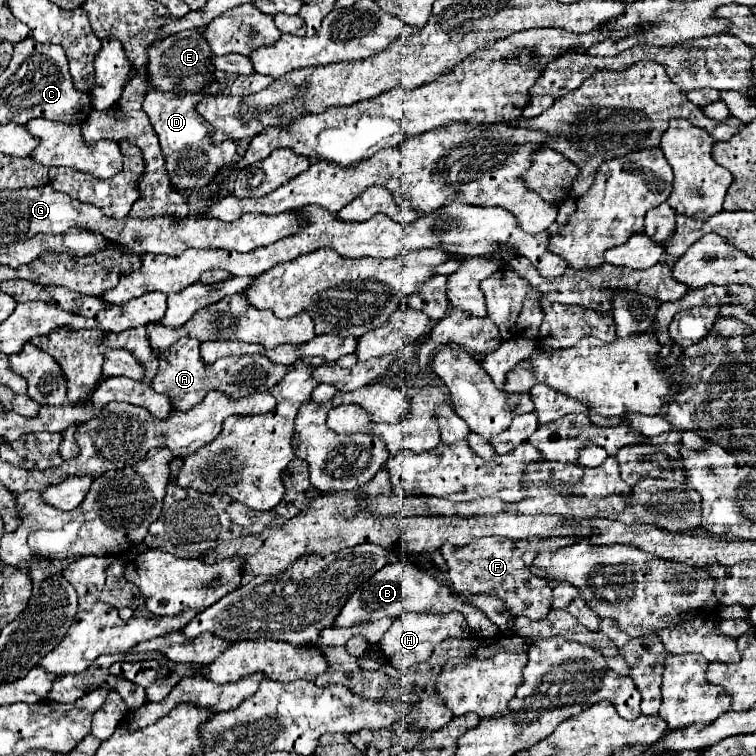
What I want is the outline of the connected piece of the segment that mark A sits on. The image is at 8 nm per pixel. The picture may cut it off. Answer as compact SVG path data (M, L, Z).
M183 337L177 343L173 343L171 349L157 353L159 357L159 369L153 381L155 391L167 393L171 407L177 411L187 411L201 403L209 391L223 391L229 399L241 399L255 393L267 393L271 387L275 387L287 371L291 371L291 365L273 363L265 355L239 355L239 357L221 357L215 363L207 365L199 357L199 345L197 339Z

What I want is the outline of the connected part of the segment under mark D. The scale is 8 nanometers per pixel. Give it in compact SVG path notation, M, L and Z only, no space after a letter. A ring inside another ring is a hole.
M147 89L147 95L145 95L145 101L143 101L143 111L149 115L151 119L151 125L159 137L159 143L161 143L161 151L163 151L163 157L165 157L165 167L167 167L167 173L171 177L171 185L175 187L175 191L179 191L181 195L191 195L191 193L199 193L203 191L211 181L213 177L219 173L219 169L227 163L233 161L233 155L235 155L235 141L223 141L219 145L213 145L211 143L211 129L209 125L203 121L203 117L193 109L195 101L203 95L201 93L195 93L195 95L183 95L183 97L173 97L173 95L163 95L161 91L155 91L155 89Z

